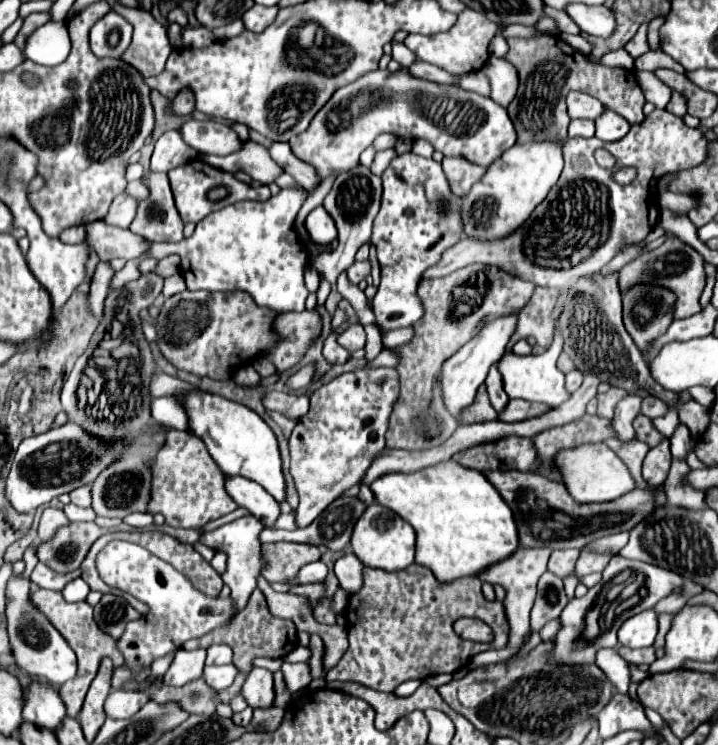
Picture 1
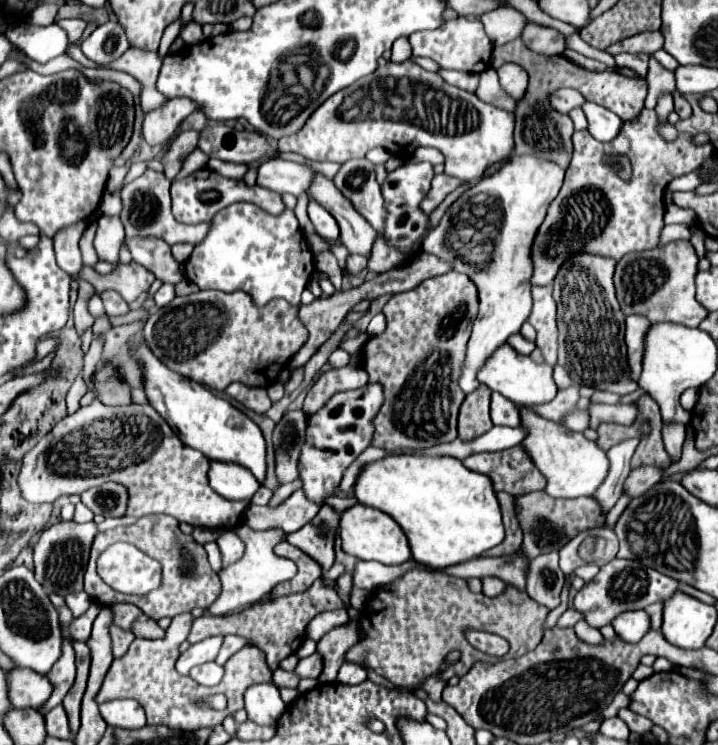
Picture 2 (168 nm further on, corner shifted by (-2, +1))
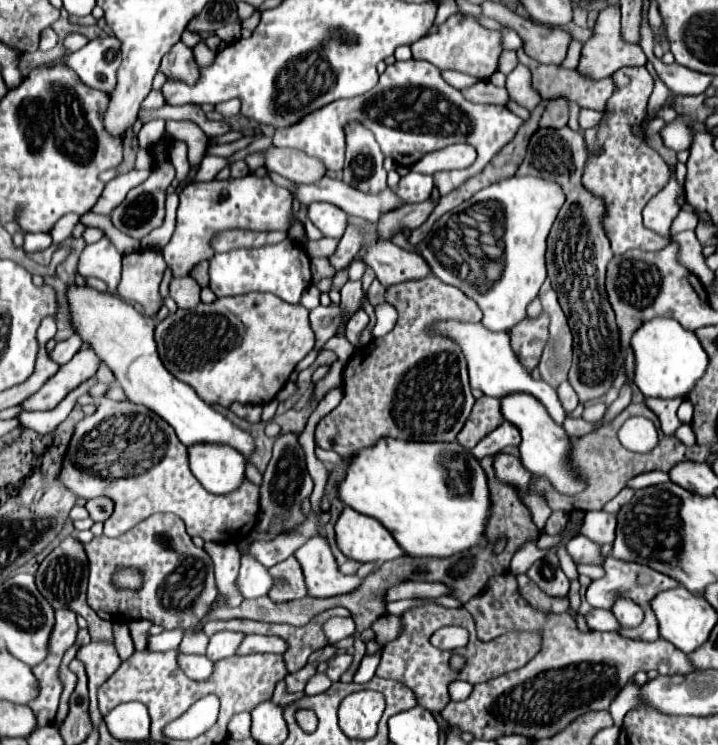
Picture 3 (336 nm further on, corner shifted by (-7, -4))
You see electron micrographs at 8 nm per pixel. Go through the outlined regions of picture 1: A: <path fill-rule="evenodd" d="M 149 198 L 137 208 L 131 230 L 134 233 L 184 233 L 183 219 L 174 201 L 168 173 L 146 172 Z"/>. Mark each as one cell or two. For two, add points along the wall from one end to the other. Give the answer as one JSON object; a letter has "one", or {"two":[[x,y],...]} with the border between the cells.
{"A":"one"}

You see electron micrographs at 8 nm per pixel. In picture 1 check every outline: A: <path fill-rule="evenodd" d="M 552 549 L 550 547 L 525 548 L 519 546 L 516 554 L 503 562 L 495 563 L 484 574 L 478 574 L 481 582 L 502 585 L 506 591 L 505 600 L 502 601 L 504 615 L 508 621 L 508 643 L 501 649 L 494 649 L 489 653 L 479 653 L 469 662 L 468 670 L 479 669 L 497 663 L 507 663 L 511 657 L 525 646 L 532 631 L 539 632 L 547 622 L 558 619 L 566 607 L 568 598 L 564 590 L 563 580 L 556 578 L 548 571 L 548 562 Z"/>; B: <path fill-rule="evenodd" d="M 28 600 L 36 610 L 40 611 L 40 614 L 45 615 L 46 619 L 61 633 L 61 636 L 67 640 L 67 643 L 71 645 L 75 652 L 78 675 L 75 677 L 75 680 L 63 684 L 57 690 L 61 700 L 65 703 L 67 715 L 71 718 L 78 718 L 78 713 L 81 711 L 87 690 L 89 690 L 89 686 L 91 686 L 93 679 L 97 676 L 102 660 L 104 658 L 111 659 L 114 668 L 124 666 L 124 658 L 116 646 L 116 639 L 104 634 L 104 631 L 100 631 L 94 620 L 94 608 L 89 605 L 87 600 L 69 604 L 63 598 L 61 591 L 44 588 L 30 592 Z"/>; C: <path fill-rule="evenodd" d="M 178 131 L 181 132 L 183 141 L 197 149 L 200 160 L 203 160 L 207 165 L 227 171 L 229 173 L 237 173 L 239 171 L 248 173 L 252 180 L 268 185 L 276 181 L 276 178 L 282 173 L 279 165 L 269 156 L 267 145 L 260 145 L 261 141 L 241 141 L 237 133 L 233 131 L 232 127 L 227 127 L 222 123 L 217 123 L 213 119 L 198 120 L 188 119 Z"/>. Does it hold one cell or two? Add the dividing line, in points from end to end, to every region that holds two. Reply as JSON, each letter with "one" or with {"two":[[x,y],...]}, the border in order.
{"A":{"two":[[547,569],[538,579],[535,587],[535,595],[529,612],[529,623],[532,630]]},"B":"one","C":{"two":[[242,141],[236,150],[228,154],[220,155],[202,152],[199,154]]}}

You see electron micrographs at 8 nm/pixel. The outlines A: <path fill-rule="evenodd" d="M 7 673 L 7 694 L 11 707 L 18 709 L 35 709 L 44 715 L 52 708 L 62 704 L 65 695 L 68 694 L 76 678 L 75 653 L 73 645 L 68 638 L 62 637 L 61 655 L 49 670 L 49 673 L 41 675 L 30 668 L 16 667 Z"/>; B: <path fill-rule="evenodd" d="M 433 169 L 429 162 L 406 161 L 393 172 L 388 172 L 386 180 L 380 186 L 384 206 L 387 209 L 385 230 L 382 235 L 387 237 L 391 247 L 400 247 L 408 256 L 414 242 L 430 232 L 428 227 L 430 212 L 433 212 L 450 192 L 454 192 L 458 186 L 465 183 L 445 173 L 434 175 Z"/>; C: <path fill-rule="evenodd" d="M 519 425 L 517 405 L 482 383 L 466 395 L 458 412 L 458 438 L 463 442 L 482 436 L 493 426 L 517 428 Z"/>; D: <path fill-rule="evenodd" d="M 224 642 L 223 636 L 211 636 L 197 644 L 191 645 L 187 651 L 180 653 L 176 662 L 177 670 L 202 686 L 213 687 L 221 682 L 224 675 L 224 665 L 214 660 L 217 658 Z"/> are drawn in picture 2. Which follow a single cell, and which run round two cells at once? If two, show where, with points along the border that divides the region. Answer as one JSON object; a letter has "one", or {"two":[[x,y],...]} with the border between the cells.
{"A":{"two":[[45,675],[52,689],[39,707],[39,710]]},"B":{"two":[[434,175],[428,192],[421,199],[419,205],[420,209],[428,215]]},"C":{"two":[[492,392],[489,416],[494,425]]},"D":{"two":[[213,661],[205,661],[196,665],[188,674]]}}

